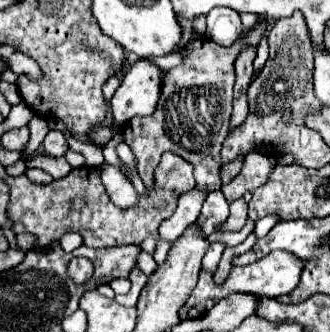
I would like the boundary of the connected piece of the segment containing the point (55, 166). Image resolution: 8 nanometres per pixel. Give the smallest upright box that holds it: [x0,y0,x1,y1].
[26,156,72,180]

